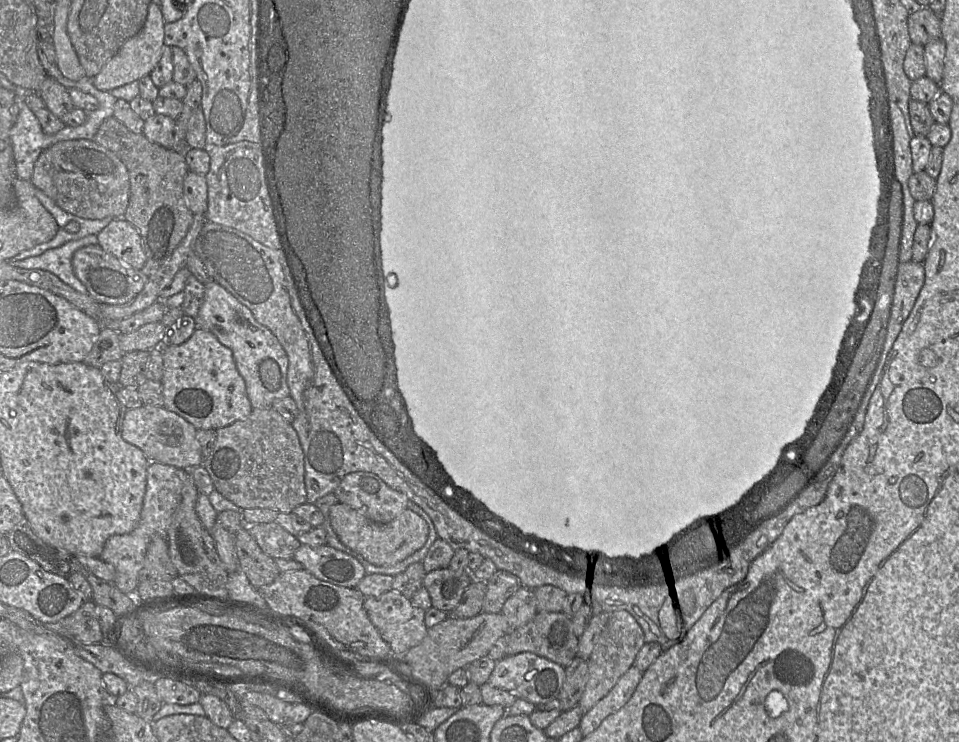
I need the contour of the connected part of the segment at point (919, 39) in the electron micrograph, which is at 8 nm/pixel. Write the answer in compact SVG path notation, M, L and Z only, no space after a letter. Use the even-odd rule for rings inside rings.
M923 7L908 16L908 31L913 44L925 46L941 37L940 16Z

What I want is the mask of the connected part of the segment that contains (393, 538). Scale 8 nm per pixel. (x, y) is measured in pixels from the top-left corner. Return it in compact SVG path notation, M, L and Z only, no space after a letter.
M337 502L330 507L331 525L339 540L376 566L394 565L415 553L425 544L429 528L425 520L410 509L405 509L386 524L371 521L347 504Z

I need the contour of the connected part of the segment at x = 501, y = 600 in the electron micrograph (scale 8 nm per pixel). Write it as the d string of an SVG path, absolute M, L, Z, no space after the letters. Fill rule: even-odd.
M497 570L486 582L486 594L482 611L501 613L505 602L522 587L520 580L513 574Z

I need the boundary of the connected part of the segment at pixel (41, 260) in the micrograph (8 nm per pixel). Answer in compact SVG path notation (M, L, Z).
M91 234L77 240L68 241L38 256L28 257L23 260L9 260L6 262L19 268L49 271L78 292L88 294L84 284L73 272L72 257L77 249L97 243L97 235Z

